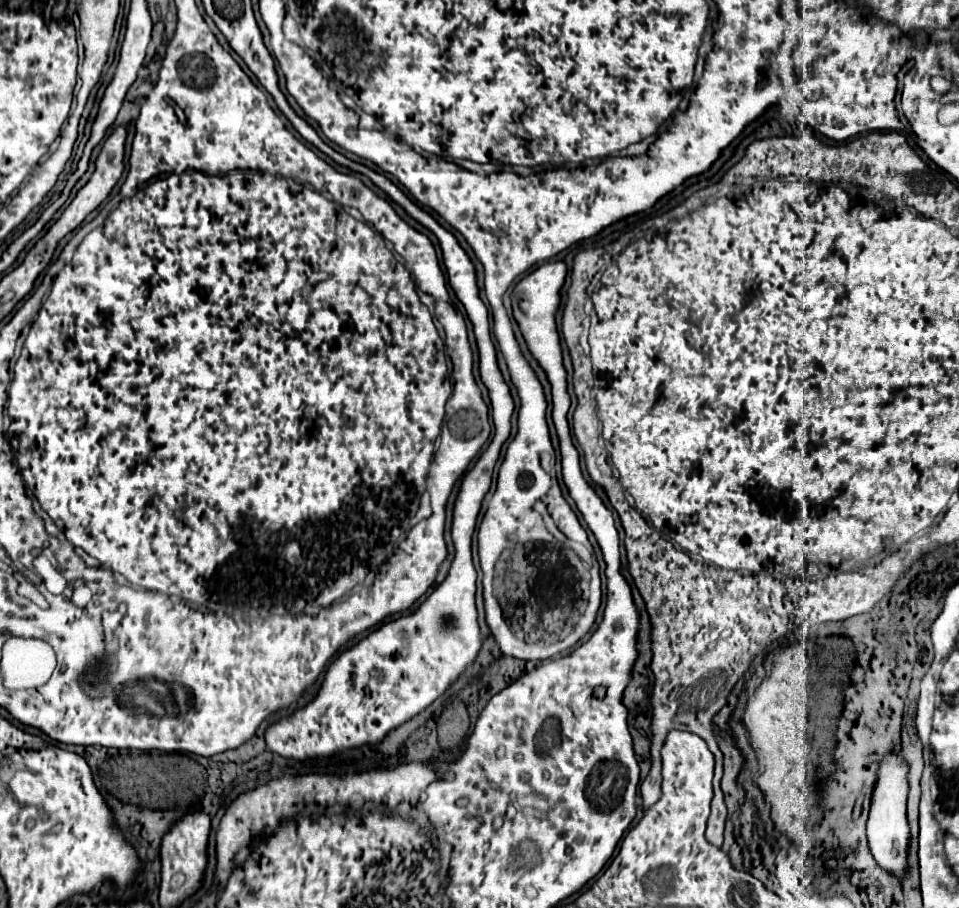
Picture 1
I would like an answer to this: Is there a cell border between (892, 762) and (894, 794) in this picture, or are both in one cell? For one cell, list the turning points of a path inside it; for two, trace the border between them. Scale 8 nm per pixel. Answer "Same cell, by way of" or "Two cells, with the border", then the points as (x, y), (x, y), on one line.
Same cell, by way of (892, 778)

